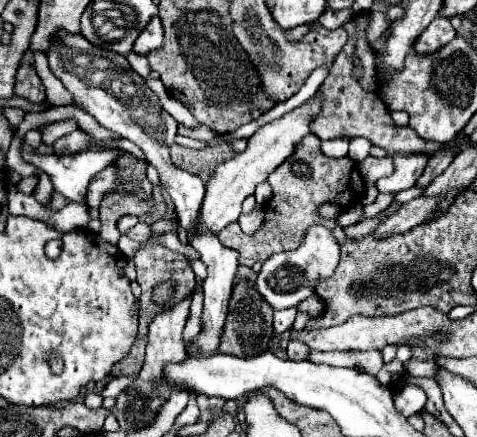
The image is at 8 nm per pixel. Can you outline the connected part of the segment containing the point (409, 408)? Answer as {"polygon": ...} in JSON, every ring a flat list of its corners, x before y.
{"polygon":[[405,383,399,391,399,395,395,397,395,409,403,415,403,417,411,417,423,411,425,407,425,391,419,385,413,383]]}

